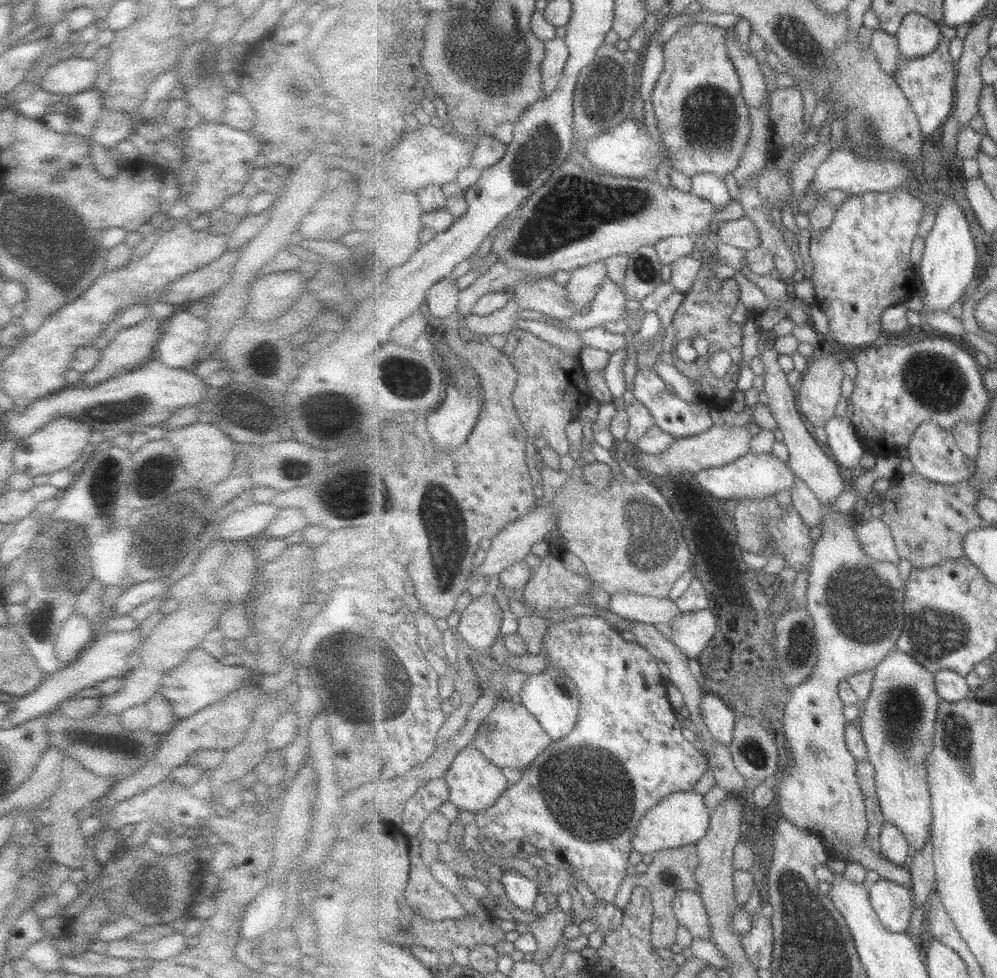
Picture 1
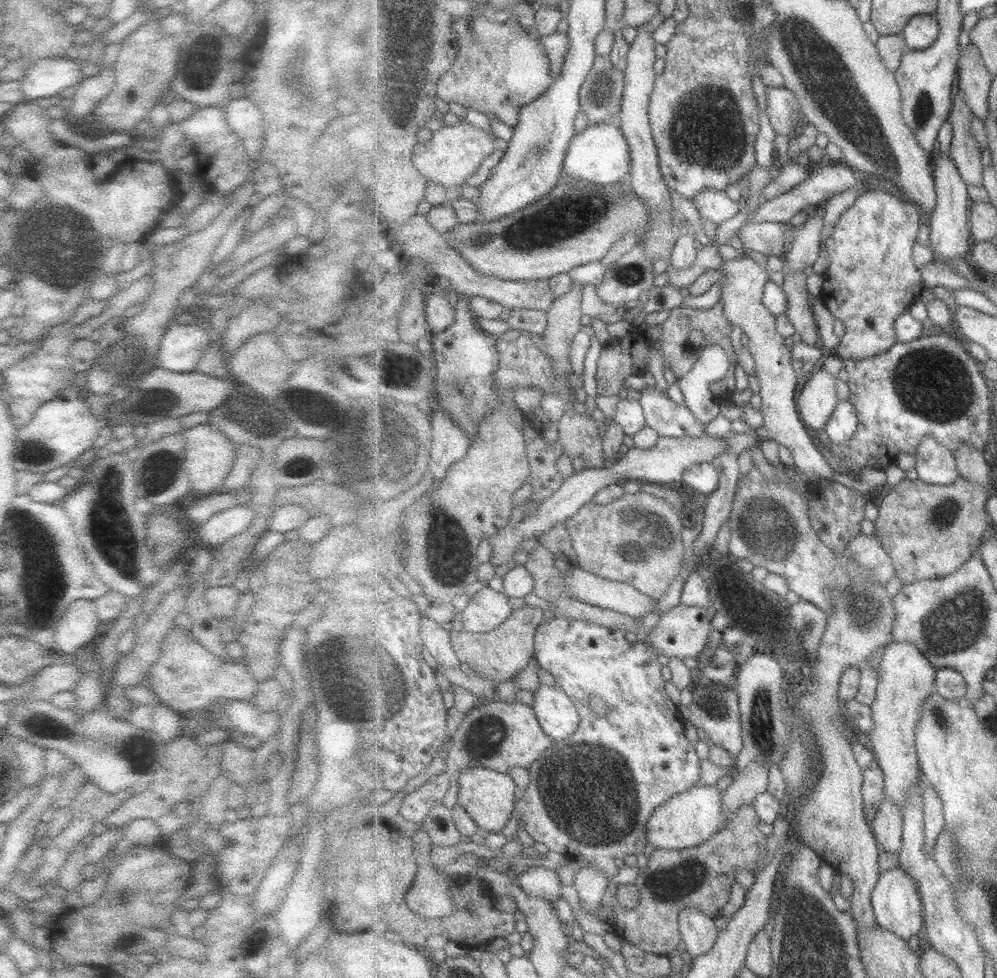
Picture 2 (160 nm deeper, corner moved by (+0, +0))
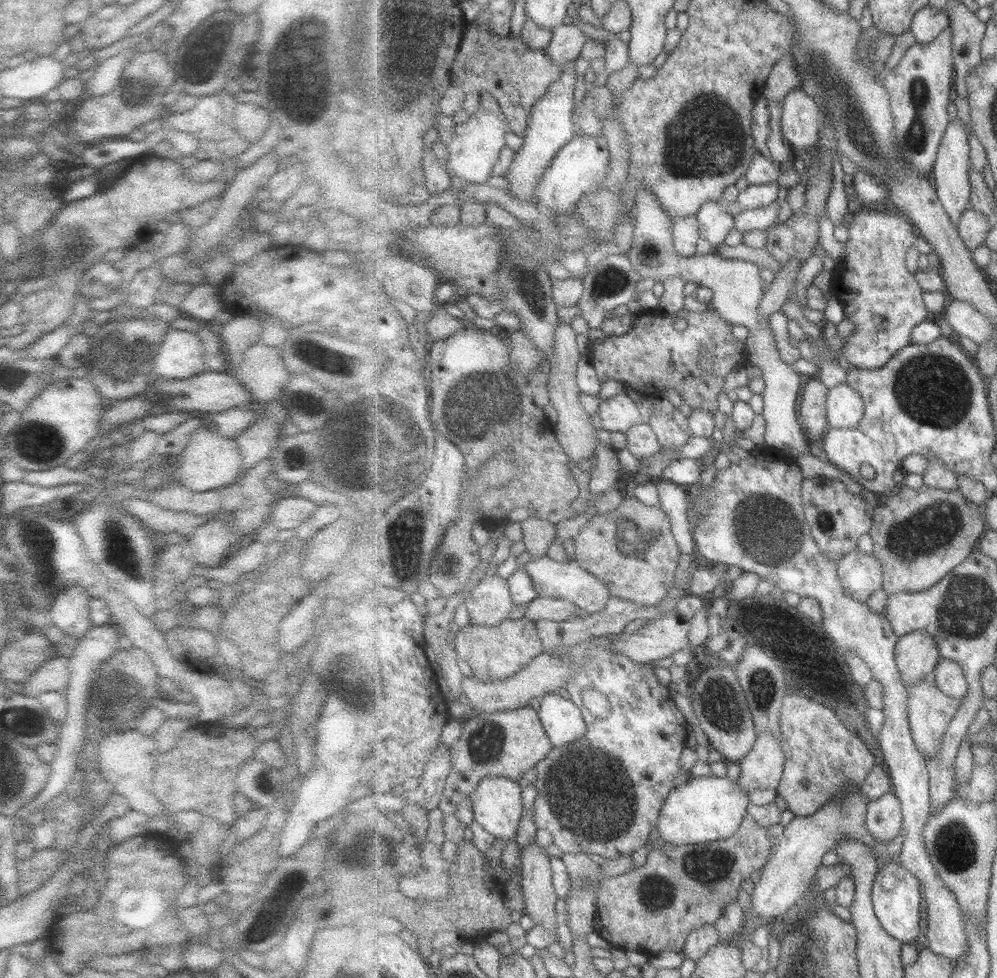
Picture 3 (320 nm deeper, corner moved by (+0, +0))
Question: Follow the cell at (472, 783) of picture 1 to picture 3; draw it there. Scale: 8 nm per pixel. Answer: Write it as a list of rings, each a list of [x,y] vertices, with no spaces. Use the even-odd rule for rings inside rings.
[[[487,777],[481,784],[468,796],[473,801],[474,820],[484,826],[495,839],[501,841],[515,841],[521,818],[523,818],[523,793],[524,786],[520,781],[503,778]]]

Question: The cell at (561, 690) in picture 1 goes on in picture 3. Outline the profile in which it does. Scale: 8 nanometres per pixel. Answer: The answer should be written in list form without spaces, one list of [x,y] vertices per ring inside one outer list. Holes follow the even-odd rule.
[[[561,694],[543,697],[538,713],[555,748],[563,748],[587,733],[588,723],[581,707],[571,699],[563,698]]]

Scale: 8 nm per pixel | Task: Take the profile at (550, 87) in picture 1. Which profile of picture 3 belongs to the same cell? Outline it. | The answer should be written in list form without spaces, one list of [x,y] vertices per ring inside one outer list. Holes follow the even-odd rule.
[[[578,24],[559,25],[552,33],[552,41],[545,52],[557,66],[569,64],[579,58],[581,50],[590,39]]]

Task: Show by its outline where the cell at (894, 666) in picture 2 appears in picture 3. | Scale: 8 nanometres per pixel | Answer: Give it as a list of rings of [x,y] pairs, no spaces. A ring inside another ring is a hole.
[[[925,632],[900,637],[895,654],[901,682],[906,688],[915,688],[919,682],[933,675],[942,658],[935,637]]]

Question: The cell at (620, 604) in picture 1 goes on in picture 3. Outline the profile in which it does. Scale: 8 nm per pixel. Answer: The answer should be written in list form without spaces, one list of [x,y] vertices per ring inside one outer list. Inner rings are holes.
[[[540,556],[537,560],[530,559],[522,568],[533,578],[539,597],[567,599],[577,608],[581,608],[583,613],[600,612],[608,606],[609,599],[612,598],[612,592],[605,586],[605,583],[574,560],[555,562],[549,556]]]

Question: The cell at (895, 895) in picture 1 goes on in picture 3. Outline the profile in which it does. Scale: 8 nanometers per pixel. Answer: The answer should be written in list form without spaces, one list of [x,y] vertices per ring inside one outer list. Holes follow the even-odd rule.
[[[886,863],[877,873],[876,882],[872,888],[872,901],[876,915],[884,929],[893,938],[901,942],[913,943],[921,934],[921,902],[923,902],[923,886],[920,878],[907,870],[901,863]]]

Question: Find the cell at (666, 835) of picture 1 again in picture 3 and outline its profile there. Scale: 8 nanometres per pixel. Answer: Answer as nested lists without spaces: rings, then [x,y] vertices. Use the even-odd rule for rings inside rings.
[[[728,776],[691,777],[669,793],[657,830],[663,841],[677,846],[727,840],[740,830],[749,806],[749,791]]]

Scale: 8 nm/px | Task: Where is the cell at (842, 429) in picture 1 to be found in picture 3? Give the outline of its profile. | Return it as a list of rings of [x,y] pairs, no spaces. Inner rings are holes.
[[[847,382],[830,388],[826,397],[829,430],[855,429],[863,420],[864,398]]]

